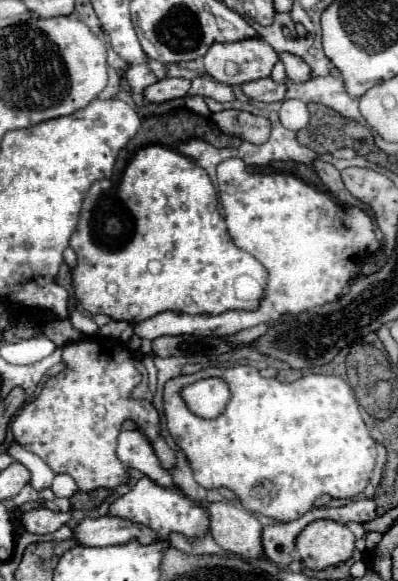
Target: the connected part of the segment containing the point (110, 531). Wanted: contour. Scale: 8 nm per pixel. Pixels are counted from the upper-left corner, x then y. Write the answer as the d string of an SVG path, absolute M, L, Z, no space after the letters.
M101 516L101 518L85 518L73 528L73 538L81 546L113 546L113 544L127 544L129 540L137 538L139 542L155 542L155 532L147 526L121 520L115 516Z

